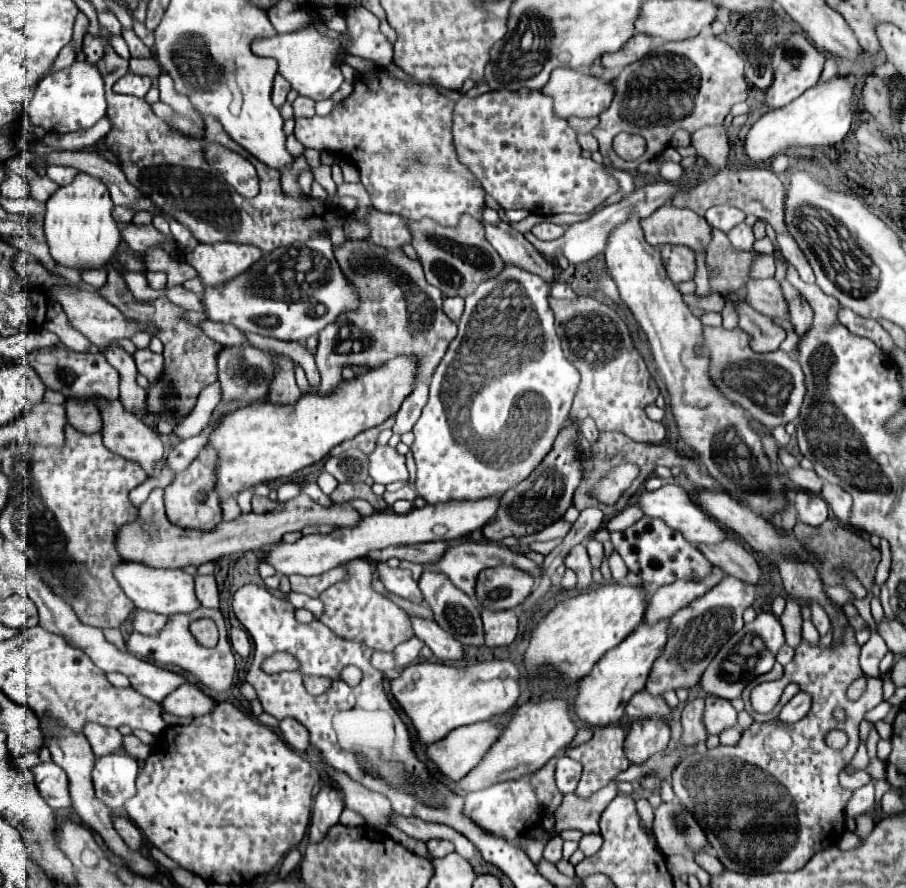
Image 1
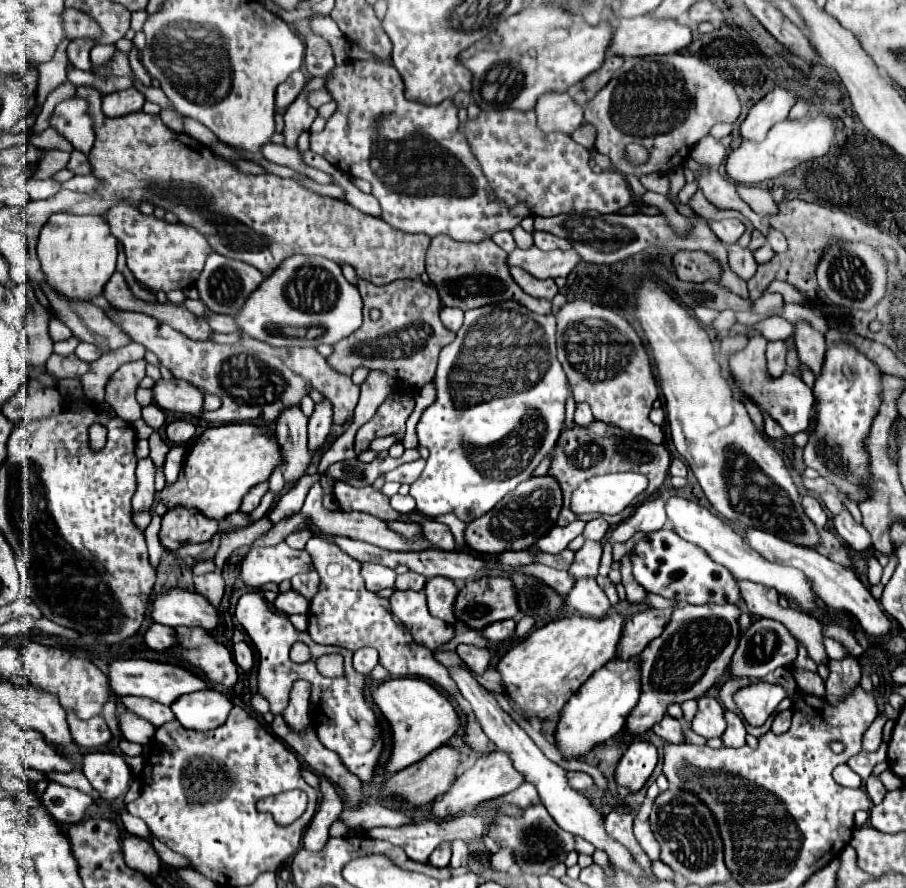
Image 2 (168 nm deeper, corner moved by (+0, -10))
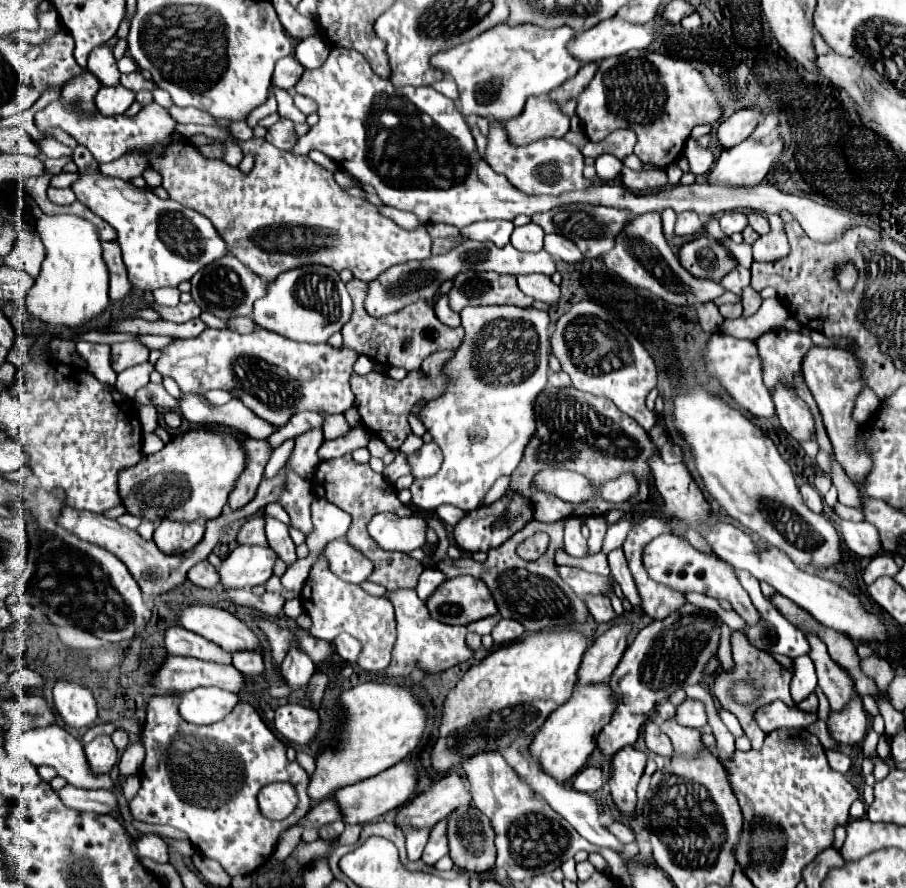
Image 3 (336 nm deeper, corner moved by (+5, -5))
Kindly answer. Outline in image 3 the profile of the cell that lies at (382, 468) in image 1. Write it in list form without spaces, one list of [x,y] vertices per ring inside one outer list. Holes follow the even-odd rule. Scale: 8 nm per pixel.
[[[433,441],[425,443],[417,453],[409,455],[409,467],[413,477],[431,477],[441,467],[441,449]]]

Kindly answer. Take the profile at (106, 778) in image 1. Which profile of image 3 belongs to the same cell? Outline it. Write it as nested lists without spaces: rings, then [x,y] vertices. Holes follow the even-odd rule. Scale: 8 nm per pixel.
[[[101,735],[89,745],[85,745],[85,755],[93,775],[111,775],[111,771],[119,763],[119,753],[111,741],[111,737]]]

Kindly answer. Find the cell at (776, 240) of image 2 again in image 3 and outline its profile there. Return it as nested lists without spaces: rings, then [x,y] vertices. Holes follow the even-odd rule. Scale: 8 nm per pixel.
[[[751,213],[751,215],[749,215],[749,225],[751,225],[759,235],[767,235],[767,233],[769,233],[769,221],[767,221],[761,213]]]

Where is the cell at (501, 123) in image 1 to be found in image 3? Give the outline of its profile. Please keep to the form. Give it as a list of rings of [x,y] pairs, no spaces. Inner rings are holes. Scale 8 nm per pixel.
[[[501,121],[489,123],[483,159],[493,167],[493,171],[503,173],[513,187],[529,195],[561,195],[567,191],[585,191],[603,183],[599,177],[587,179],[583,175],[583,155],[577,145],[565,141],[563,137],[545,137],[527,145],[515,145],[509,141]]]

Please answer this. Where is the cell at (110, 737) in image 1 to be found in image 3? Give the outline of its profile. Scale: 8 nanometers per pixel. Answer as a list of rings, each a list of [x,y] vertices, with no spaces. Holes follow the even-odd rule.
[[[59,681],[53,687],[55,709],[71,729],[87,729],[97,719],[97,703],[89,689],[77,683]]]

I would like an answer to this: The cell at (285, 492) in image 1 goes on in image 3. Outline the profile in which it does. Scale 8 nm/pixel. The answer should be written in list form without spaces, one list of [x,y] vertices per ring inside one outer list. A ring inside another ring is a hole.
[[[265,515],[265,533],[267,533],[269,547],[273,547],[273,551],[279,555],[279,559],[283,559],[287,567],[291,567],[297,561],[297,547],[289,537],[287,525],[283,525],[281,521],[277,521],[271,515]]]

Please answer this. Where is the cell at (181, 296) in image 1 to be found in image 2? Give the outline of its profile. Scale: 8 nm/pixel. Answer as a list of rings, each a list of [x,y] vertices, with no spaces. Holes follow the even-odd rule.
[[[208,312],[206,318],[214,332],[236,332],[238,330],[238,326],[234,326],[234,316],[222,316],[222,314]]]

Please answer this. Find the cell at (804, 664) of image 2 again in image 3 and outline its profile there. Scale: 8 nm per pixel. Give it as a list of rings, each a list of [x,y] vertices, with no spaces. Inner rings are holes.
[[[807,655],[793,659],[793,679],[791,679],[791,695],[795,703],[801,703],[813,689],[817,687],[815,665]]]

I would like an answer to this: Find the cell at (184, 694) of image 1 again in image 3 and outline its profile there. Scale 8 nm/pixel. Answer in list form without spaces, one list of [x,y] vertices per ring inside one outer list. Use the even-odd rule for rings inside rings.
[[[197,687],[189,693],[181,693],[179,713],[187,723],[211,725],[231,713],[237,701],[235,693],[213,687]]]

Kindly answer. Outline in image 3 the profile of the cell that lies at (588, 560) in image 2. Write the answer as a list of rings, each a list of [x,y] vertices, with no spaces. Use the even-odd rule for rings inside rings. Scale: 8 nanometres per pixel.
[[[587,517],[585,525],[591,531],[591,535],[587,539],[589,555],[595,555],[595,553],[601,551],[601,543],[603,543],[603,537],[605,537],[605,531],[607,531],[607,521],[605,521],[605,517]]]

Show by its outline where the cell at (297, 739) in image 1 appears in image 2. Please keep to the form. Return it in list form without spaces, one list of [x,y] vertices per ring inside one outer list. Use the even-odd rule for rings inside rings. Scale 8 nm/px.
[[[294,682],[290,690],[290,702],[282,716],[296,732],[304,730],[310,724],[310,682]]]

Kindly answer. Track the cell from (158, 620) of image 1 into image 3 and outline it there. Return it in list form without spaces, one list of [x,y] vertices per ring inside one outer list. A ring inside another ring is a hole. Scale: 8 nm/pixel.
[[[179,625],[165,629],[163,633],[163,641],[165,641],[165,649],[169,653],[177,653],[177,655],[187,655],[187,657],[195,657],[195,659],[203,659],[203,661],[215,661],[215,663],[231,663],[231,653],[223,651],[221,647],[213,645],[211,641],[203,639],[197,633],[191,633]]]

